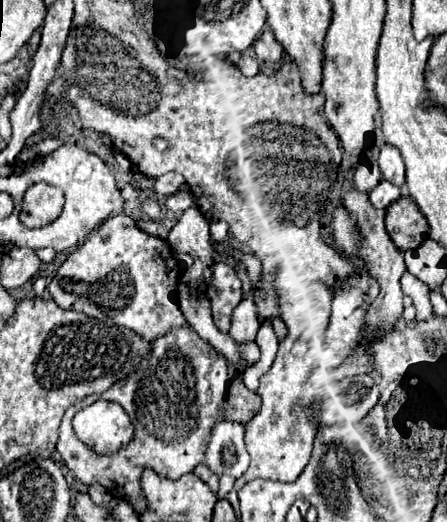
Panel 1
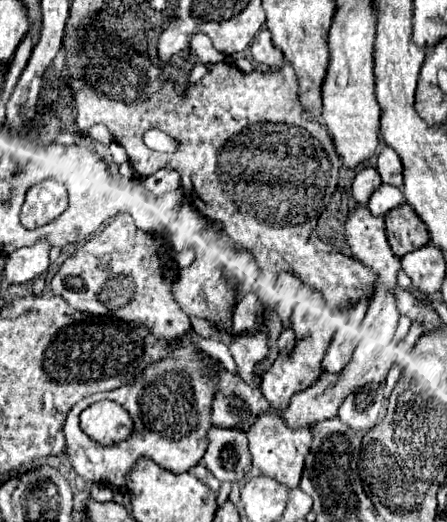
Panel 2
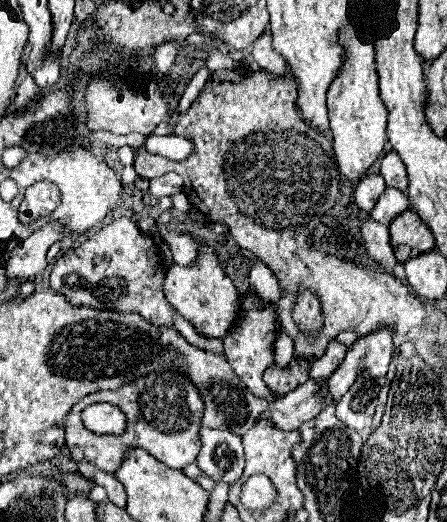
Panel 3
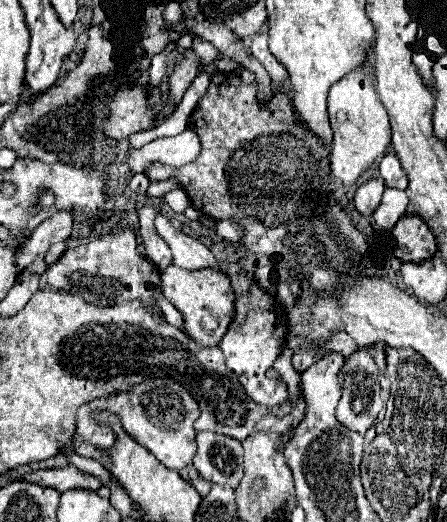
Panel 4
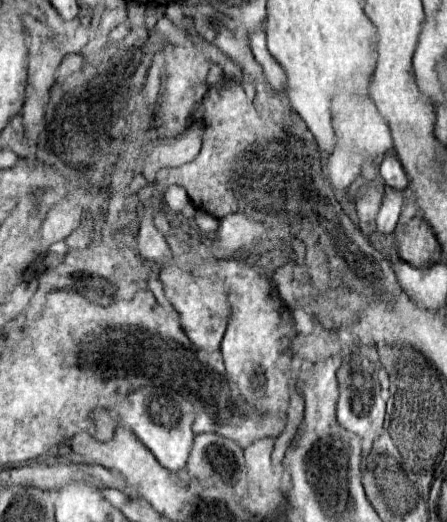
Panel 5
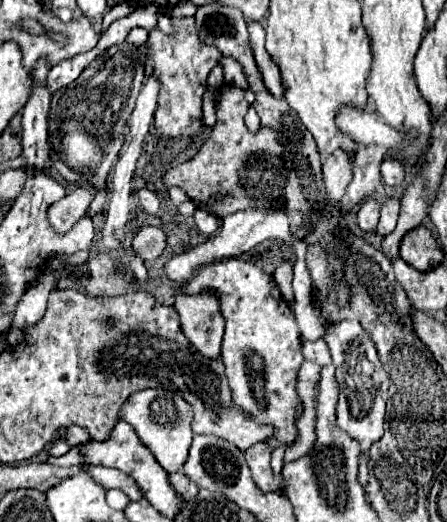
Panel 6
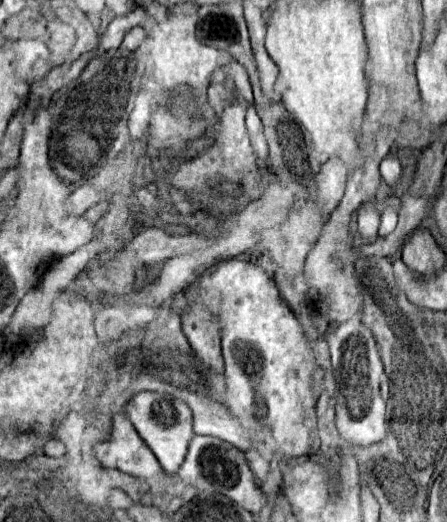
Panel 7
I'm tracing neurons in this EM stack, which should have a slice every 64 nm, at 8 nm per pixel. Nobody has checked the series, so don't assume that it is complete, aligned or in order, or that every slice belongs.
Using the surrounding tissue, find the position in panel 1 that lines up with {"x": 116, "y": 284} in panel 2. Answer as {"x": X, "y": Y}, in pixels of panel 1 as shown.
{"x": 113, "y": 285}

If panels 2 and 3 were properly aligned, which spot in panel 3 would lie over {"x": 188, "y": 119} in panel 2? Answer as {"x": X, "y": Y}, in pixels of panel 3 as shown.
{"x": 192, "y": 121}

